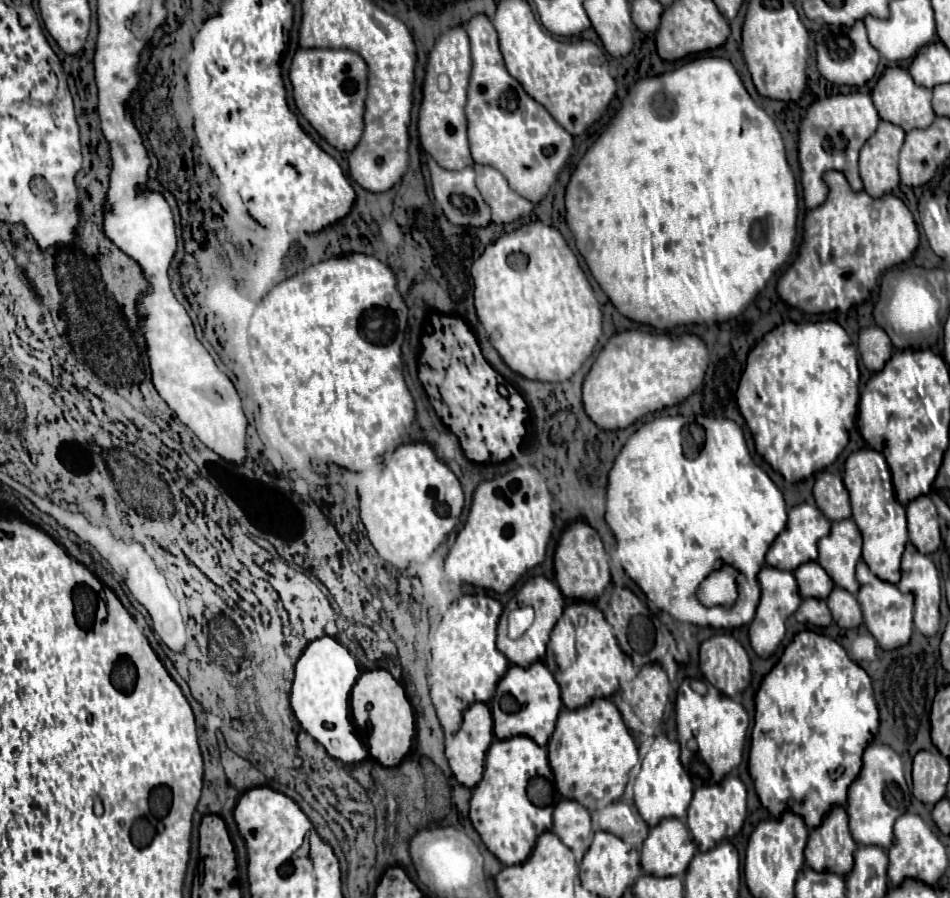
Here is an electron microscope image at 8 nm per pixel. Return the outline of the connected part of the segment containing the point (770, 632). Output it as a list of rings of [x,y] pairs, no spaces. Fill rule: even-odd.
[[[764,565],[762,571],[758,573],[758,583],[760,583],[760,591],[762,591],[762,599],[756,611],[754,621],[750,623],[748,635],[750,635],[750,645],[752,649],[760,655],[760,657],[770,657],[776,653],[780,641],[784,639],[786,633],[786,619],[798,609],[798,605],[802,603],[802,597],[798,593],[798,585],[796,579],[790,571],[778,571],[776,567]]]

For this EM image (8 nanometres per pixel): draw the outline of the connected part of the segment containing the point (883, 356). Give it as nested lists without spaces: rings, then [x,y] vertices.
[[[868,327],[860,331],[858,351],[868,371],[880,371],[890,359],[894,349],[892,349],[890,337],[882,327]]]

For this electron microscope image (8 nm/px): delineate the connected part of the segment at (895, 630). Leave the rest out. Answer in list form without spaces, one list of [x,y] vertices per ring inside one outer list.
[[[864,561],[858,563],[856,567],[856,579],[860,583],[858,591],[858,603],[864,613],[864,623],[868,631],[874,635],[878,645],[882,649],[896,649],[900,645],[906,645],[912,637],[912,611],[914,611],[914,597],[910,593],[902,593],[896,585],[886,583],[878,579]]]

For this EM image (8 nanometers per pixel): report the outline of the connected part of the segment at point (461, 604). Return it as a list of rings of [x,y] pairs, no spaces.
[[[462,595],[446,609],[440,625],[434,631],[434,639],[430,641],[430,665],[428,665],[428,685],[436,715],[446,729],[446,733],[454,733],[462,723],[462,713],[468,705],[482,701],[488,703],[490,695],[494,695],[494,687],[498,679],[508,671],[510,661],[496,649],[496,625],[502,613],[500,601],[488,595]]]

